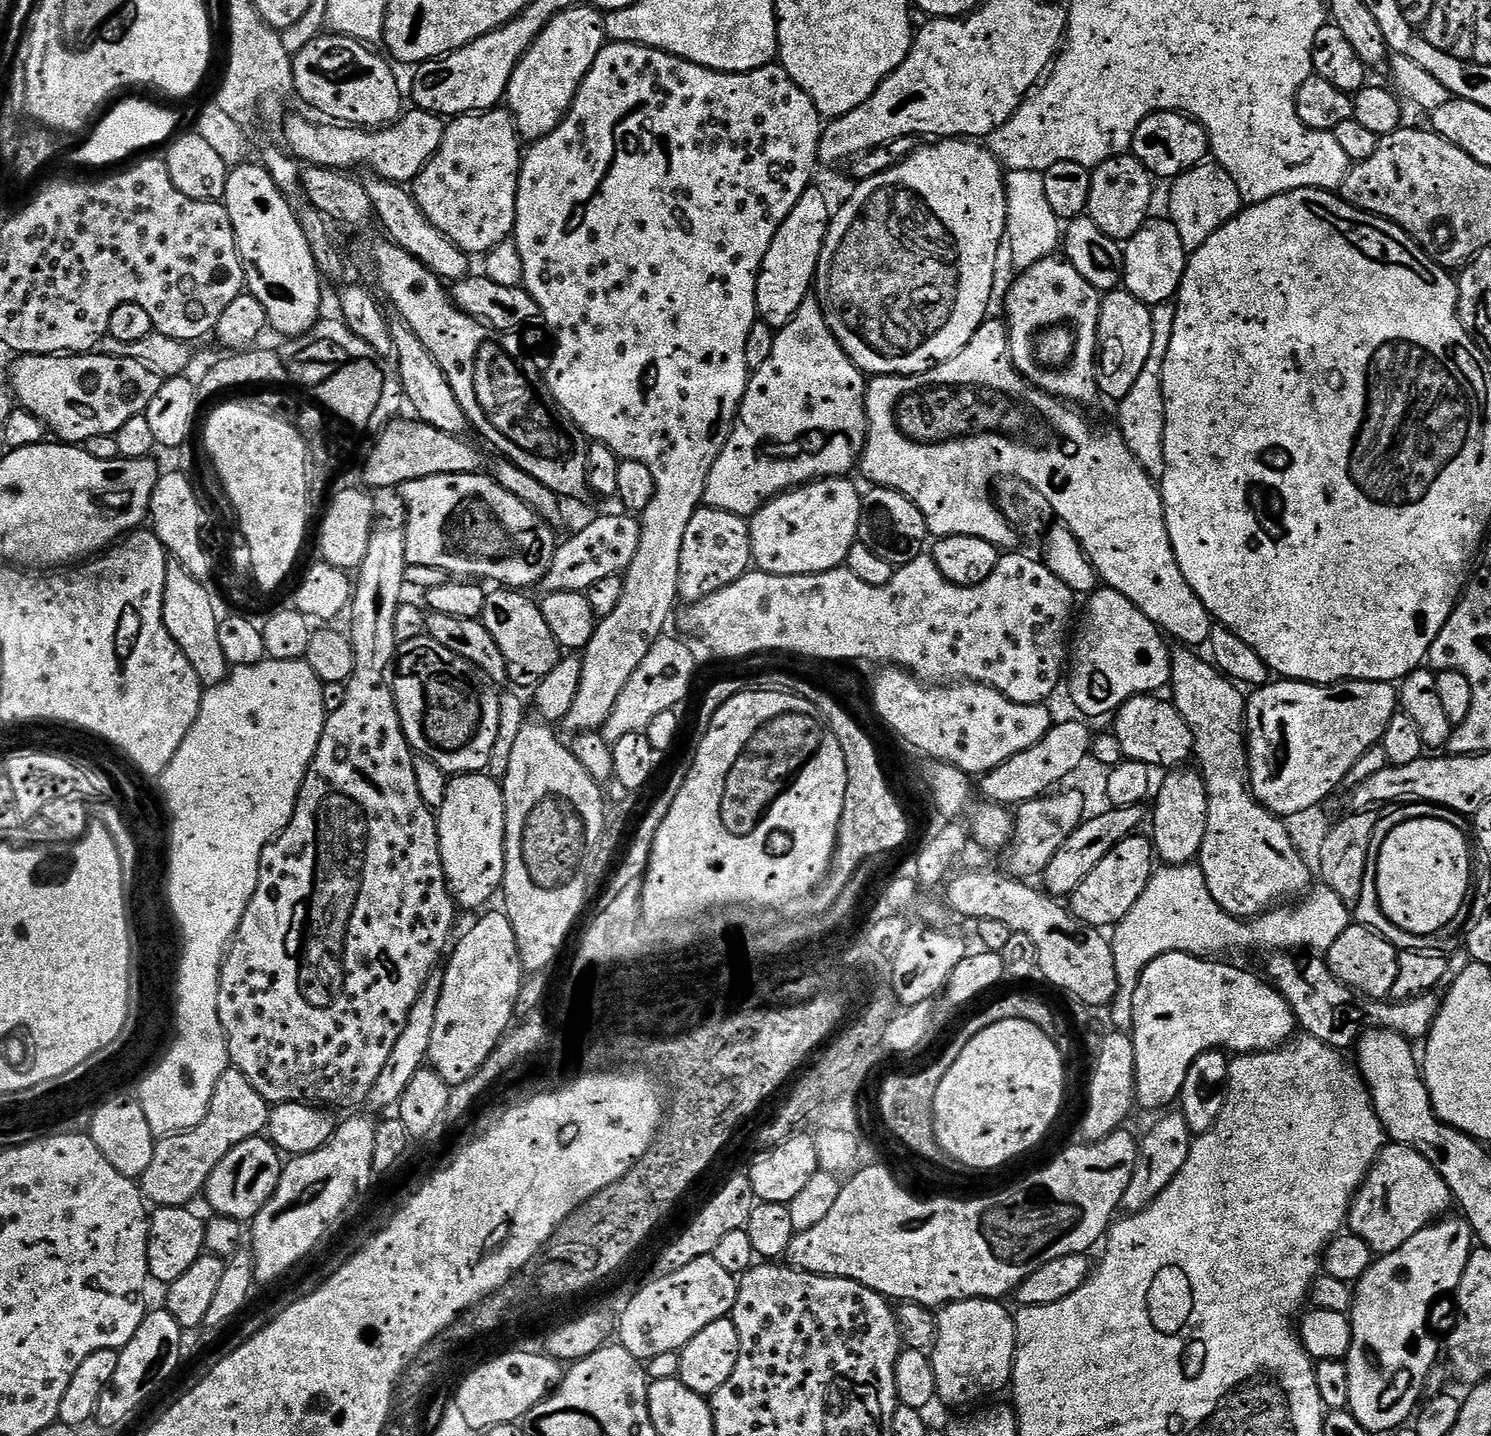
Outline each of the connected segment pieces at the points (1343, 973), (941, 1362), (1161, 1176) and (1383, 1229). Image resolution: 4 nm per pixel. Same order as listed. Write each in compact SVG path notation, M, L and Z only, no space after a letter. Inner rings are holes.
M1356 922L1349 923L1346 930L1335 933L1331 940L1332 945L1328 948L1326 963L1334 978L1370 1000L1388 1000L1398 978L1398 948L1386 937L1379 936L1378 933L1371 932Z
M964 1299L946 1304L936 1314L936 1338L930 1350L937 1397L950 1404L966 1404L986 1392L1004 1389L1011 1383L1012 1366L1016 1359L1016 1325L1001 1301Z
M1176 1110L1161 1115L1157 1125L1139 1137L1134 1174L1130 1178L1130 1186L1126 1186L1126 1194L1122 1205L1125 1213L1131 1214L1142 1211L1154 1202L1154 1198L1166 1186L1170 1186L1170 1182L1178 1174L1178 1170L1182 1170L1182 1166L1190 1154L1193 1139L1192 1132L1186 1126L1186 1118Z
M1388 1142L1381 1148L1372 1169L1364 1177L1356 1199L1348 1210L1346 1224L1351 1235L1360 1236L1373 1253L1383 1254L1398 1250L1402 1242L1410 1242L1418 1230L1436 1223L1453 1204L1452 1192L1431 1162L1410 1146Z

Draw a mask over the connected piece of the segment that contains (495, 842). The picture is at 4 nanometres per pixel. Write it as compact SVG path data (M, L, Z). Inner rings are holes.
M470 772L449 779L446 802L438 810L436 821L442 866L448 879L452 899L461 909L483 909L492 895L501 891L504 883L504 790L488 774Z

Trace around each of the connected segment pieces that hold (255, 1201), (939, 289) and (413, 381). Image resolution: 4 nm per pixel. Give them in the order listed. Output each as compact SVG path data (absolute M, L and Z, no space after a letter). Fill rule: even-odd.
M263 1135L234 1146L234 1150L230 1150L230 1154L226 1154L226 1158L214 1166L208 1179L206 1197L213 1208L211 1211L217 1216L229 1216L241 1222L253 1221L274 1194L284 1166L280 1149Z
M940 138L935 142L928 142L925 146L917 147L916 151L911 152L909 156L905 156L900 163L895 164L890 170L886 170L882 174L878 174L869 180L859 181L855 185L856 189L852 192L852 197L841 206L840 209L835 209L834 215L831 217L828 233L824 239L822 246L822 254L818 258L818 266L816 267L816 279L814 281L814 295L816 301L822 306L822 314L826 318L826 326L830 326L830 330L834 334L834 338L838 338L838 346L842 346L842 350L854 362L854 366L858 366L860 371L873 376L917 376L923 372L930 371L931 368L936 368L942 362L946 362L950 358L954 358L954 354L958 354L970 342L970 338L974 338L974 334L979 328L984 325L984 321L989 319L990 312L988 307L992 304L992 287L996 284L996 259L999 258L1000 252L1002 256L1002 245L1006 240L1008 227L1006 226L1006 186L1004 185L1005 169L1002 167L999 160L988 151L987 147L978 145L968 138Z
M396 322L392 324L392 347L395 359L400 359L398 375L401 386L404 388L404 398L407 407L413 408L420 423L429 424L446 434L459 437L463 428L466 428L464 411L458 406L458 398L454 398L454 390L438 362L424 346L418 342L418 338L411 330L403 324Z

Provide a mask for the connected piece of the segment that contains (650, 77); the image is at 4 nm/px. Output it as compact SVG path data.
M605 43L594 66L586 74L566 118L548 136L535 141L532 148L523 153L520 165L520 180L516 191L516 226L514 239L518 254L522 254L524 282L522 287L538 302L542 324L552 331L556 339L556 353L546 368L548 393L556 401L560 411L588 437L589 441L605 444L621 460L642 462L642 466L654 474L654 502L646 506L639 517L640 537L638 554L634 562L623 573L622 598L610 615L597 623L590 642L582 650L582 682L578 682L578 694L574 706L562 722L572 734L600 732L618 702L618 694L630 682L630 674L642 666L642 658L650 654L650 646L665 635L667 626L678 608L678 562L682 558L682 537L686 526L701 507L706 478L722 454L744 392L748 389L750 375L746 366L746 338L757 324L756 283L766 250L778 234L778 226L786 222L786 214L794 210L794 202L813 183L812 171L818 168L822 117L810 98L786 74L786 70L775 63L753 72L715 72L683 60L657 48L641 44Z

